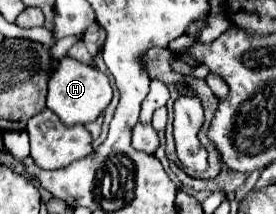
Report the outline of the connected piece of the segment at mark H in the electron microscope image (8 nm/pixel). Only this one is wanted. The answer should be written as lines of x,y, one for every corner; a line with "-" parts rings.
63,58
49,78
47,108
53,110
65,126
89,124
97,120
103,114
103,110
109,106
111,98
113,98
113,90
109,86
107,76
75,58

